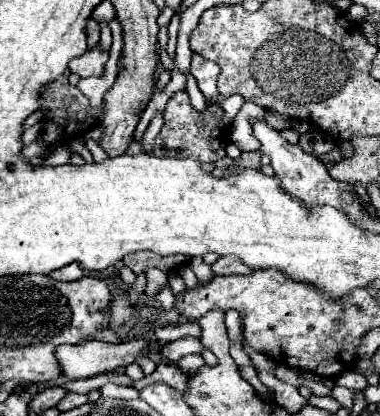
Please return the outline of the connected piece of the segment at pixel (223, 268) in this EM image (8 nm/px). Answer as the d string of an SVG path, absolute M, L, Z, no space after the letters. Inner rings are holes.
M233 255L220 257L220 259L212 265L212 271L214 271L216 275L248 275L248 273L252 273L252 269L248 269L238 257Z

